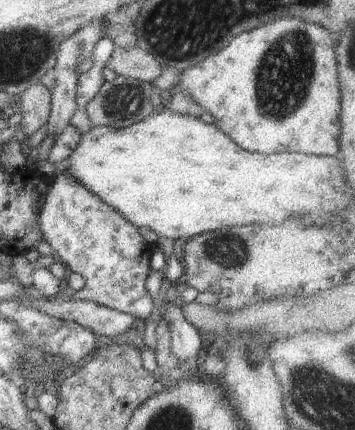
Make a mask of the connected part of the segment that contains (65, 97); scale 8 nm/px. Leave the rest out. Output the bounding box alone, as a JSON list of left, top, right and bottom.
[47,20,109,141]

